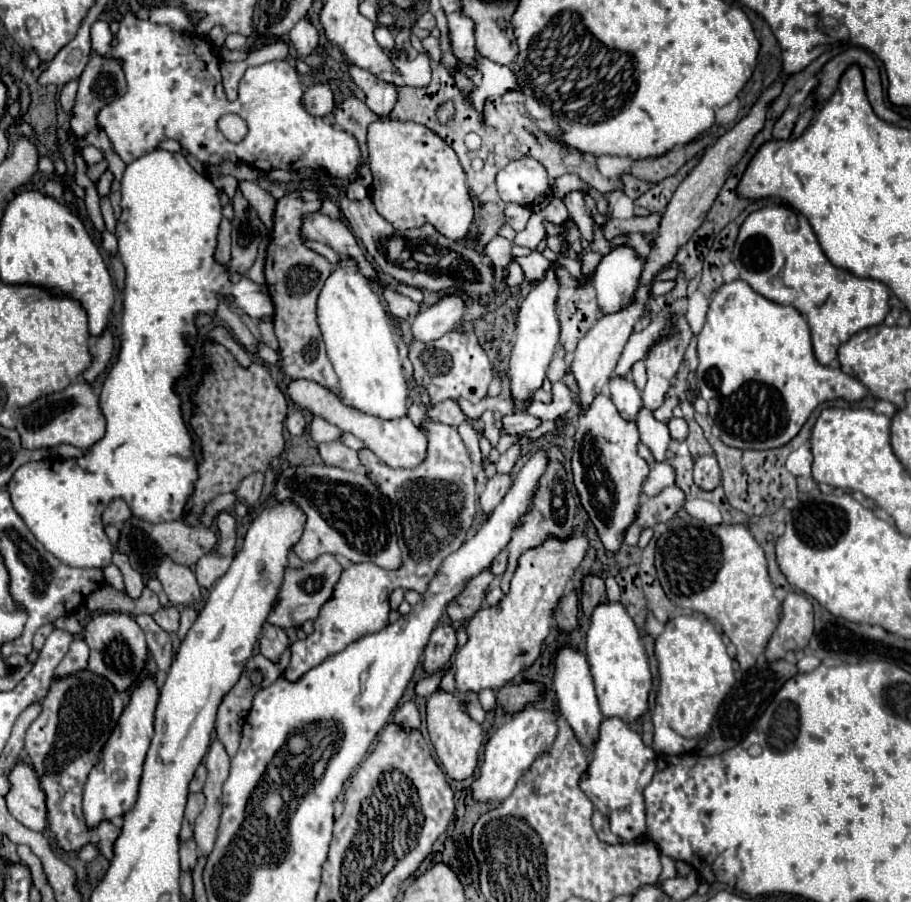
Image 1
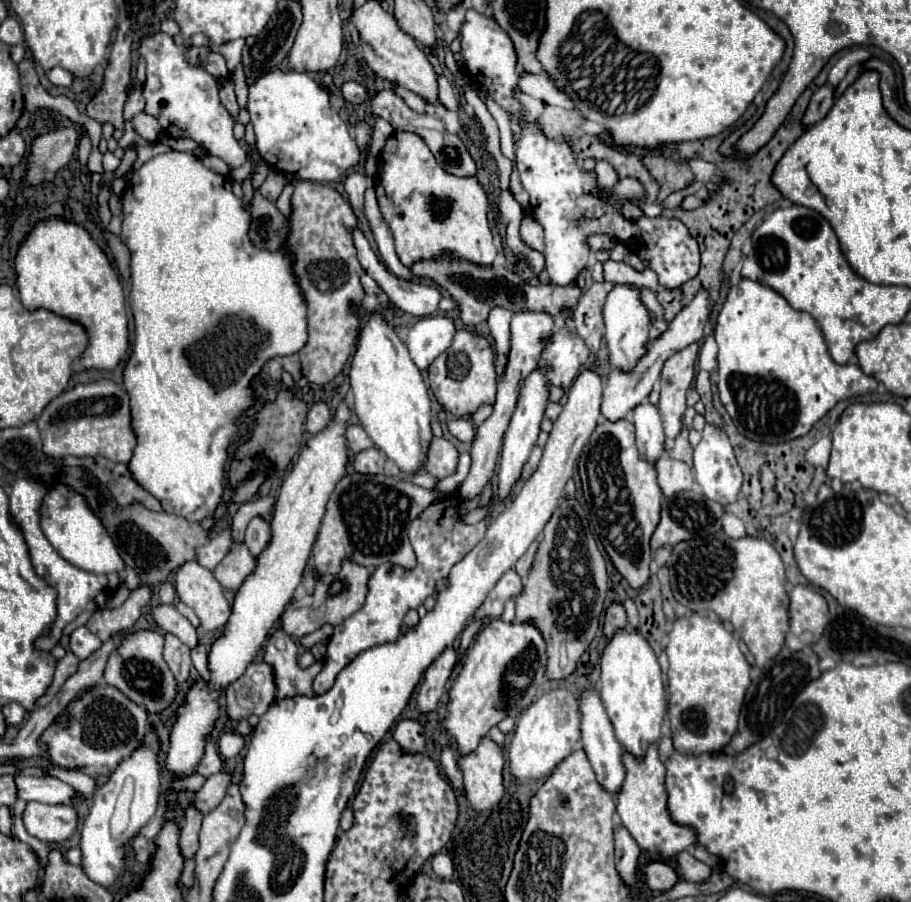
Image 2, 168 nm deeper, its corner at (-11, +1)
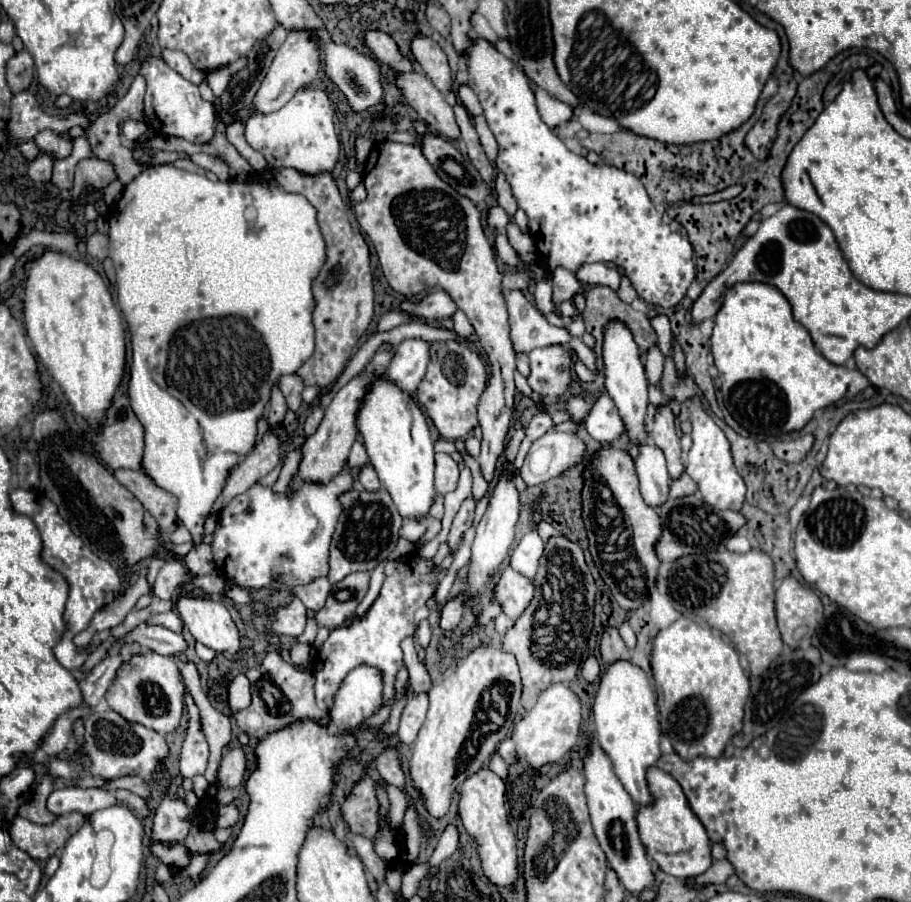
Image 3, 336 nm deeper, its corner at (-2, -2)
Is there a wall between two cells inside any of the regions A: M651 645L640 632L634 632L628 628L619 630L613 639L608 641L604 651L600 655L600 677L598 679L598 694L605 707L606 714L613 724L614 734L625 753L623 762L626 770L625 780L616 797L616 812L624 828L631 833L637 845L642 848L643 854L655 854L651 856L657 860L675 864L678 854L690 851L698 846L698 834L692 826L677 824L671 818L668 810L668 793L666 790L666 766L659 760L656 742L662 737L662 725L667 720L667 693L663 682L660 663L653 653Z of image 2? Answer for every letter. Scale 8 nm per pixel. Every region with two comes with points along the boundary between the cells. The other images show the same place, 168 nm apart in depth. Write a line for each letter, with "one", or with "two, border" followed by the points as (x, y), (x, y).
A: two, border (655, 745), (651, 744), (646, 749), (642, 760), (635, 760), (625, 752)

